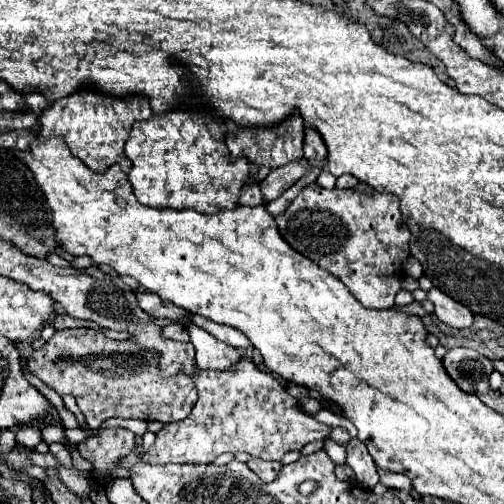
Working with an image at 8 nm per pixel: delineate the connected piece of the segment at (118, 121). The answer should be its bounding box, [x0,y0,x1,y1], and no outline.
[40,86,152,172]

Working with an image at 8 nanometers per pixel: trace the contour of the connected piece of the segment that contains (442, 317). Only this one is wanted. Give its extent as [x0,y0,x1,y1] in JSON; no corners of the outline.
[428,288,472,328]

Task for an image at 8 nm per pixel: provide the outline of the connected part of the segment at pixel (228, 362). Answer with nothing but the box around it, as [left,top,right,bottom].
[188,324,240,370]

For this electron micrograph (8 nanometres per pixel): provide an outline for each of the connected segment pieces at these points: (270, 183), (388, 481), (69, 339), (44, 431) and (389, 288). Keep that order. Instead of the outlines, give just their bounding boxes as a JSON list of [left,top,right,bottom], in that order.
[[260,158,310,202],[378,470,412,492],[28,328,196,428],[41,424,78,452],[276,184,410,308]]

